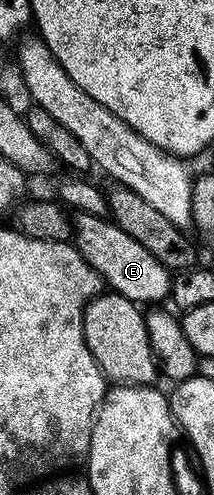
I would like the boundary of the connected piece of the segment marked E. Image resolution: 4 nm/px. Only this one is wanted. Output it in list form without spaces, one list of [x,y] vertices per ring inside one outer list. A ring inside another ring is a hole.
[[[74,212],[71,217],[71,237],[83,259],[93,270],[101,276],[102,282],[112,292],[134,303],[141,301],[161,301],[169,297],[169,283],[171,270],[147,247],[135,243],[127,231],[117,226],[116,221],[97,217],[94,214]]]

